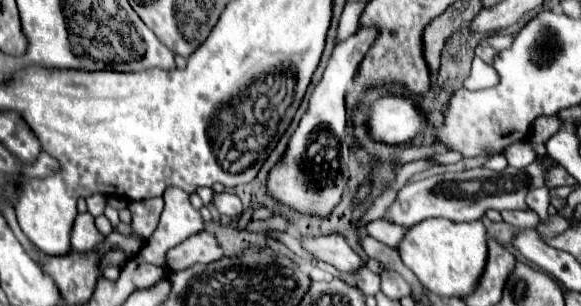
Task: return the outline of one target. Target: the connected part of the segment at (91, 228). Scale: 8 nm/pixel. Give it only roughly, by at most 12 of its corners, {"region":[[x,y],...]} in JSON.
{"region":[[89,212],[75,218],[75,252],[93,252],[105,242]]}

